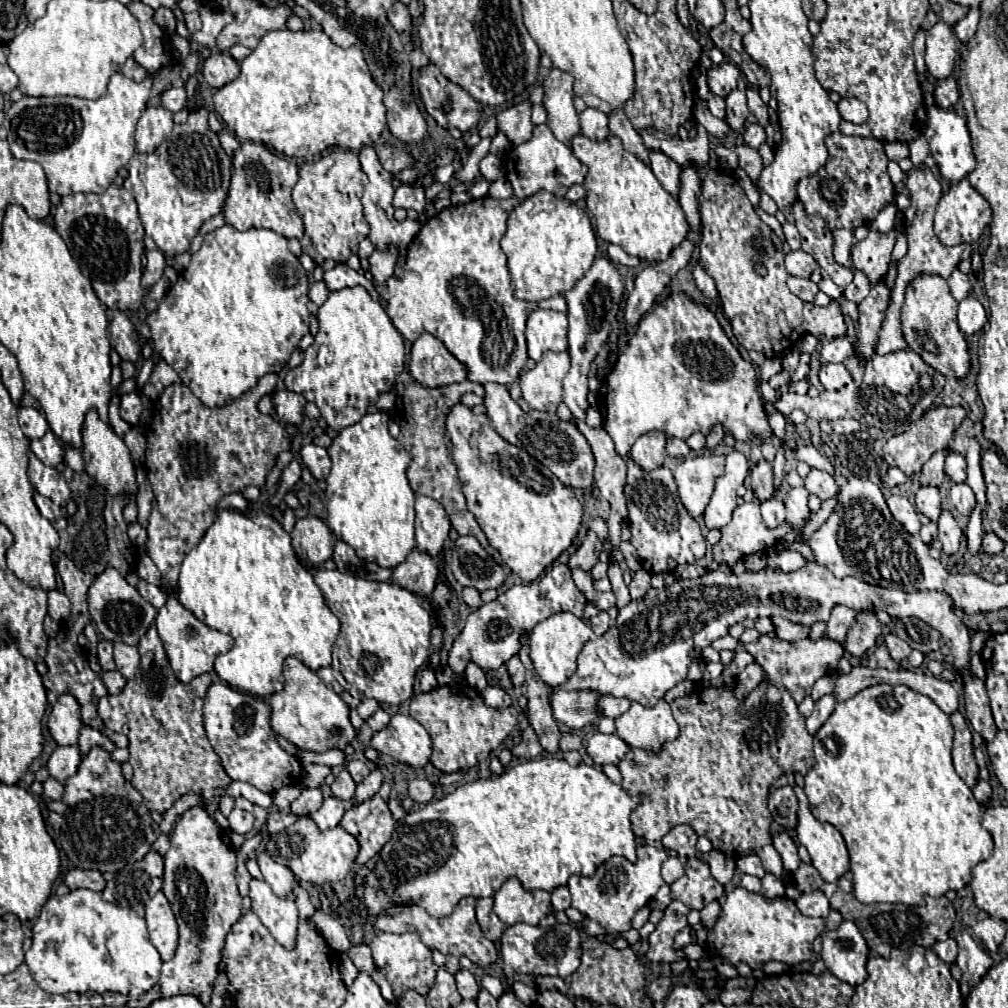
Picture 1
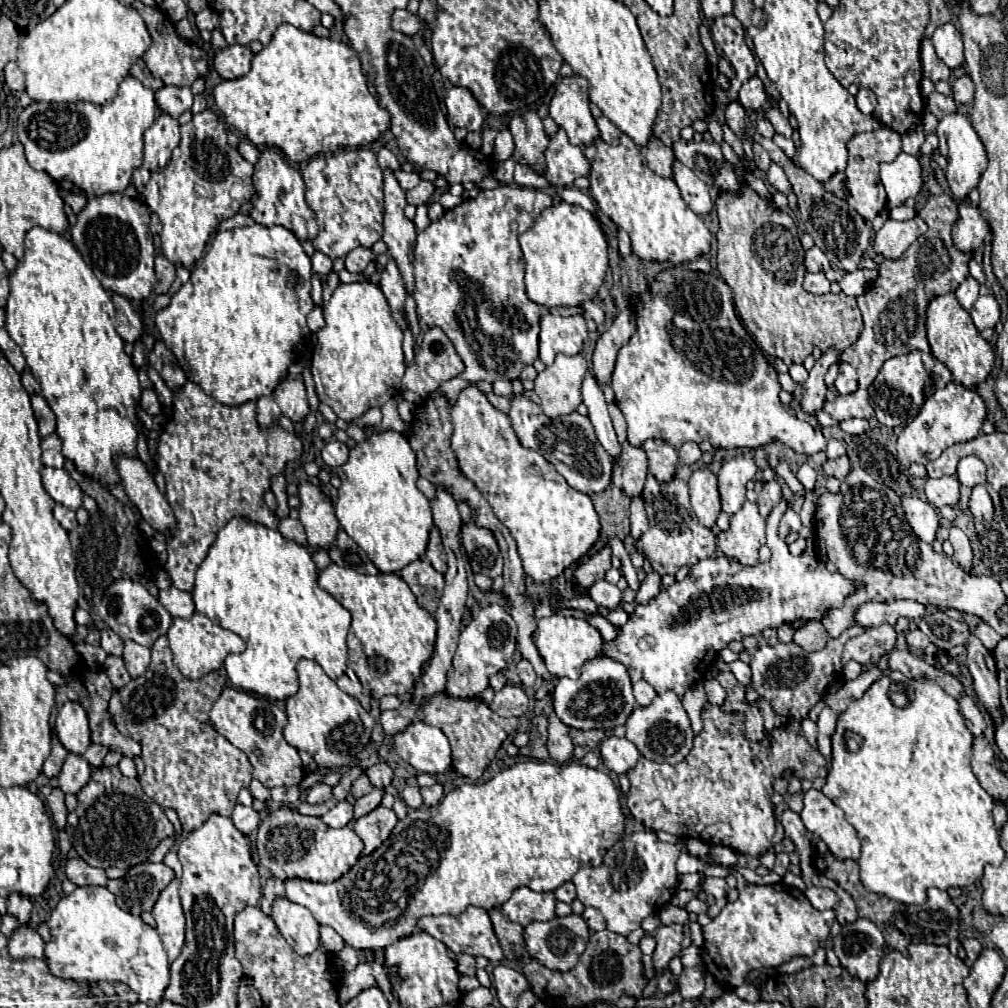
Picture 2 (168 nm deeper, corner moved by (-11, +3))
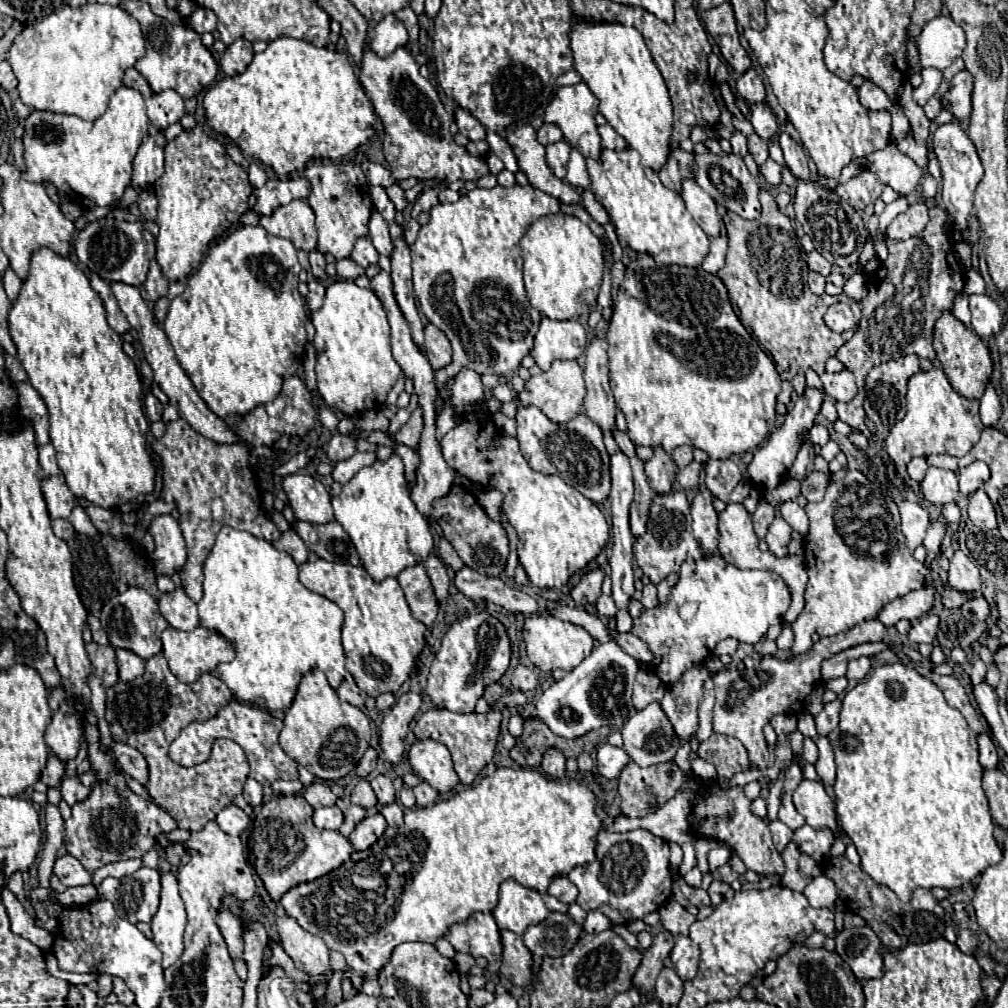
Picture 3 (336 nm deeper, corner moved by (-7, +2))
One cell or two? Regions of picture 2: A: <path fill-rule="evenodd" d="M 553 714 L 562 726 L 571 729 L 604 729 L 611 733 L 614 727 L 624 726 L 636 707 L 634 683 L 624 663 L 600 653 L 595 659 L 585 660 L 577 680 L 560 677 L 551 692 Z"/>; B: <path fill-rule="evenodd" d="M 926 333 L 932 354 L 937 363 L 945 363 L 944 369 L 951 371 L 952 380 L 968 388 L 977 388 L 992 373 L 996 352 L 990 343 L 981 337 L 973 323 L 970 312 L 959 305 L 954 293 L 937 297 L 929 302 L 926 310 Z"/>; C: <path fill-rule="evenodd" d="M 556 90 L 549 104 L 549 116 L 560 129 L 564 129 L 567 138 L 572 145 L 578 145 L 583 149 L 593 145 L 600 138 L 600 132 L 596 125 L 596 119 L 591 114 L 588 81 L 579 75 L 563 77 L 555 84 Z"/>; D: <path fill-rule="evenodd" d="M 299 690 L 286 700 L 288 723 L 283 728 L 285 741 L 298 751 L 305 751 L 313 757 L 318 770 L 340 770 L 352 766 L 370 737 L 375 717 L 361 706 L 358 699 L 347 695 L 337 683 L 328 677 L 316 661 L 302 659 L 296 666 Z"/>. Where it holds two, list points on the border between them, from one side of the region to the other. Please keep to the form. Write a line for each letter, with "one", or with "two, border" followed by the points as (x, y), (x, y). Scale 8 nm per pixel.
A: one
B: one
C: one
D: one

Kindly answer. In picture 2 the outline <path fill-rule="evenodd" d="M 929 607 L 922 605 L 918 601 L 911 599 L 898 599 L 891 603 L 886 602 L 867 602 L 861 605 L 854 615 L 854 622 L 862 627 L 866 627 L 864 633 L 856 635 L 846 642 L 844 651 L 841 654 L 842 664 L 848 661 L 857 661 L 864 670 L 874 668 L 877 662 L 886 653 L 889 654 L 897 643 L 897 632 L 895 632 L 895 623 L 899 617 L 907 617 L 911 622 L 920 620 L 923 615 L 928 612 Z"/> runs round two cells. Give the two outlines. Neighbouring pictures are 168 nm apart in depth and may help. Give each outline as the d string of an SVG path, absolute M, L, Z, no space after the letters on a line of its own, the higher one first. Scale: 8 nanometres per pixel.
M898 599L891 603L867 602L854 615L854 622L862 627L877 627L887 623L895 626L899 617L907 617L911 622L920 620L929 607L911 599Z
M887 623L877 627L865 628L864 633L856 635L846 642L841 654L842 664L857 661L864 670L874 668L886 653L889 654L897 643L897 632Z

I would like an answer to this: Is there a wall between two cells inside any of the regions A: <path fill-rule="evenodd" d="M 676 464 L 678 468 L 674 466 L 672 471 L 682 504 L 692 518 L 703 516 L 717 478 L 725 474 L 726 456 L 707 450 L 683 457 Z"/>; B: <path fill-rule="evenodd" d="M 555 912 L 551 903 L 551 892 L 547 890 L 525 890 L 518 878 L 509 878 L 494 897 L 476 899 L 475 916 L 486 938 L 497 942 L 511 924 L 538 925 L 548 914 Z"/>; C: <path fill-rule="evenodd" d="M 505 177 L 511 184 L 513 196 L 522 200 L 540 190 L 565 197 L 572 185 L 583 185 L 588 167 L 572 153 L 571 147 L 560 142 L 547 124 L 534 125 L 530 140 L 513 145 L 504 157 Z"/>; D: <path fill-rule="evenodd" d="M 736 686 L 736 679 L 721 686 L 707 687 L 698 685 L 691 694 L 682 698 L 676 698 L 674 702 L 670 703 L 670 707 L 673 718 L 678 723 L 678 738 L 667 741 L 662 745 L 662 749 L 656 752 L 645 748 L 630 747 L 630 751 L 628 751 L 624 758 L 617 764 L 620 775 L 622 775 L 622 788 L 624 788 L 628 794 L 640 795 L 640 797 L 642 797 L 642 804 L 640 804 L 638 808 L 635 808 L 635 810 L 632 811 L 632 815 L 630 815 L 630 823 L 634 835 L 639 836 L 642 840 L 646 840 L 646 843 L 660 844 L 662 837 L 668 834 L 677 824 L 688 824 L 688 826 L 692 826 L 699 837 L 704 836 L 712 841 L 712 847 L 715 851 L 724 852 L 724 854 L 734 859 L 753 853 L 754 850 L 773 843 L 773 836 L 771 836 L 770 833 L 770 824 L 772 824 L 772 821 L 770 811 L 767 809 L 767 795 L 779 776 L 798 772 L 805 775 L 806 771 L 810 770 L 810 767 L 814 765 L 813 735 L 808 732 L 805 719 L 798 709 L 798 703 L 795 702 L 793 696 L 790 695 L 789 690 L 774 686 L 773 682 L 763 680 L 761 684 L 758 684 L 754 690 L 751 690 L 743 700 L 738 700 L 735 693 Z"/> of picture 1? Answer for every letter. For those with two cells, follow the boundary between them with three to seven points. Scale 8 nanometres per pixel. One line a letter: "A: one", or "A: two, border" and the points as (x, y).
A: one
B: two, border (493, 897), (492, 910), (507, 925)
C: one
D: one

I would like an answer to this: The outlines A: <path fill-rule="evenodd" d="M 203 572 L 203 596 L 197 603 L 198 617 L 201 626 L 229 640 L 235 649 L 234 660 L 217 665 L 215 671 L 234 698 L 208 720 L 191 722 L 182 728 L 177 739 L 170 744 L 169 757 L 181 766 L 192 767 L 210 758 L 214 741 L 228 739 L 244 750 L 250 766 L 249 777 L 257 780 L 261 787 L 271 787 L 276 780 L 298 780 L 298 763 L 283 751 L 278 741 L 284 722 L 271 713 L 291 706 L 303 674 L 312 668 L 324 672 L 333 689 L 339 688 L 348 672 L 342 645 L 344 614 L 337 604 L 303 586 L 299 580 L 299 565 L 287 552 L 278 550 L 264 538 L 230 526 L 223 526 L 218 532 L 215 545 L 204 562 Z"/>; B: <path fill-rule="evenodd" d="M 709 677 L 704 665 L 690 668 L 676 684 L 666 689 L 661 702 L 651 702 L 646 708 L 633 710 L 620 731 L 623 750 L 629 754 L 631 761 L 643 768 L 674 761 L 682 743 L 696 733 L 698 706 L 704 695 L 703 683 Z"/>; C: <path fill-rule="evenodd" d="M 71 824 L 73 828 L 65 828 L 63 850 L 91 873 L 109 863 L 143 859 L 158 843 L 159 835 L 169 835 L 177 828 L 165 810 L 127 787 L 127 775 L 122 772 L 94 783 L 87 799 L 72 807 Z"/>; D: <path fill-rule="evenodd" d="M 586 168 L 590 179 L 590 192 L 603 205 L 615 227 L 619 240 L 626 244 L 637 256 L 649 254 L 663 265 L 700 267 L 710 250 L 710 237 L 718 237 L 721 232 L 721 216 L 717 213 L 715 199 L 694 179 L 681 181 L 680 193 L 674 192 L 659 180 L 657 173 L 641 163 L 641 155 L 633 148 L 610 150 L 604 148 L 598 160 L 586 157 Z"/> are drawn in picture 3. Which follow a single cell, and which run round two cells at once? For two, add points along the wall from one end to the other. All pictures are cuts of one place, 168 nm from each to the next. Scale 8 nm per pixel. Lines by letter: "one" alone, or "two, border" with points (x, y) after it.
A: two, border (234, 697), (240, 701), (262, 707), (270, 713)
B: two, border (660, 702), (660, 706), (672, 725), (676, 736), (682, 742)
C: one
D: two, border (680, 193), (679, 195), (685, 208), (709, 237)

